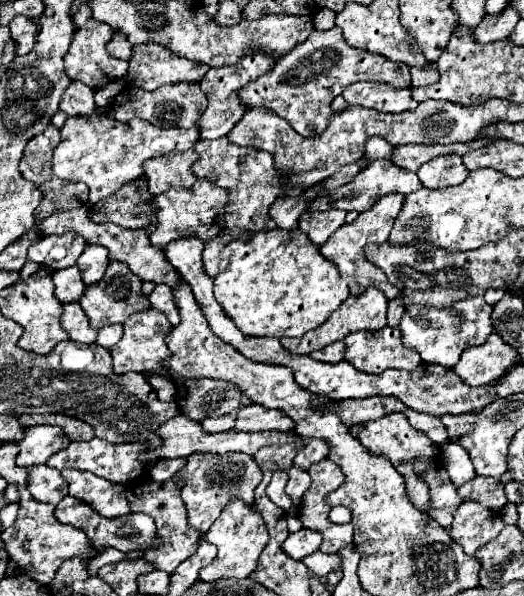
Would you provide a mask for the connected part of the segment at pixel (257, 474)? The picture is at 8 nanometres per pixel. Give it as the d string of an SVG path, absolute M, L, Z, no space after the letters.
M190 454L186 460L188 460L186 466L180 470L180 474L176 478L182 482L180 498L188 510L188 522L198 532L206 534L208 528L214 524L214 520L220 516L220 512L232 498L238 498L250 506L254 504L254 488L260 484L262 472L252 456L248 456L248 454Z

